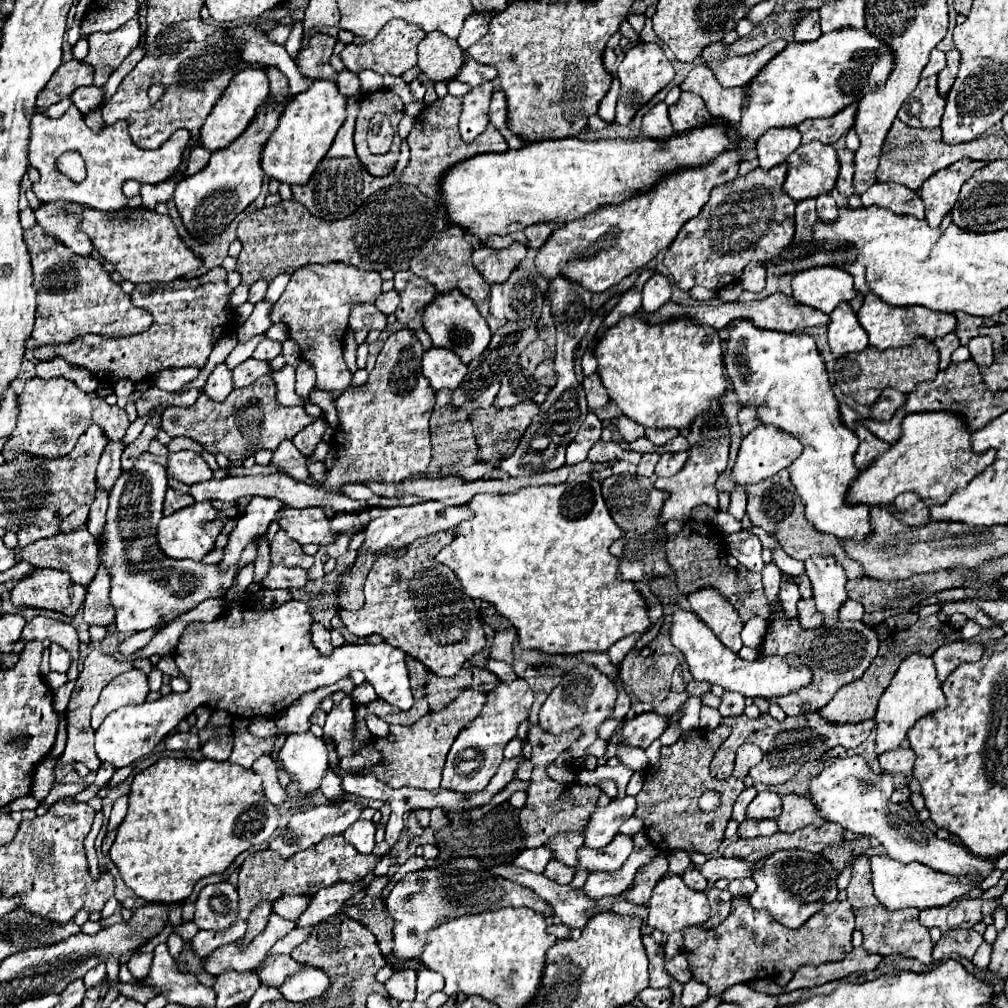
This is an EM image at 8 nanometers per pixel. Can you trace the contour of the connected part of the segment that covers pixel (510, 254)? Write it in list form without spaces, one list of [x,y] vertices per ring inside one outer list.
[[[519,242],[511,244],[505,250],[479,248],[473,252],[473,266],[481,272],[487,284],[503,284],[525,258],[525,254],[527,248]]]

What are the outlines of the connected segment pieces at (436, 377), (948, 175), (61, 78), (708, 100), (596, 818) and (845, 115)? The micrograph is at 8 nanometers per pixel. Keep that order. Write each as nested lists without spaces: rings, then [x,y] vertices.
[[[431,348],[423,356],[423,376],[429,380],[433,390],[455,390],[465,374],[467,366],[445,348]]]
[[[963,158],[947,166],[945,170],[935,172],[923,186],[921,186],[921,198],[925,202],[927,216],[931,228],[939,228],[941,220],[951,212],[959,198],[961,186],[981,168],[985,168],[985,162],[977,162],[971,158]]]
[[[77,60],[61,64],[61,68],[57,68],[53,78],[49,80],[47,88],[37,98],[37,106],[49,108],[51,104],[57,104],[59,100],[69,98],[77,88],[91,86],[91,84],[93,84],[93,68]]]
[[[695,66],[679,88],[683,92],[693,92],[701,96],[713,116],[723,116],[733,124],[739,122],[741,106],[745,100],[743,88],[721,88],[709,66]]]
[[[625,796],[623,800],[611,800],[609,806],[599,808],[591,816],[583,832],[585,846],[605,848],[619,834],[621,824],[635,814],[635,808],[637,808],[637,802],[633,796]]]
[[[853,102],[847,108],[843,108],[841,112],[837,112],[837,116],[805,120],[797,126],[797,130],[803,134],[805,144],[813,142],[813,140],[819,140],[823,144],[835,144],[853,126],[855,114],[857,114],[857,102]]]

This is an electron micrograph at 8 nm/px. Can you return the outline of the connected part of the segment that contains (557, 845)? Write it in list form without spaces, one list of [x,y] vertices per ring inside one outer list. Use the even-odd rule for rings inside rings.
[[[561,834],[555,836],[549,844],[545,844],[547,848],[553,848],[553,854],[559,862],[563,862],[565,866],[577,866],[579,858],[577,858],[577,850],[583,846],[583,836],[581,834]]]

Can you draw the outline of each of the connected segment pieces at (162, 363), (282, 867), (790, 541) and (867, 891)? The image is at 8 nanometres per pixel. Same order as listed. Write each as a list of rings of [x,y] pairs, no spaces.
[[[213,268],[207,274],[191,280],[179,278],[169,284],[137,284],[131,298],[133,306],[153,314],[155,322],[149,332],[121,340],[105,340],[103,336],[89,334],[73,340],[73,344],[37,348],[33,350],[33,356],[35,360],[63,358],[73,366],[87,368],[103,386],[109,386],[119,378],[129,378],[131,382],[149,380],[163,368],[203,368],[215,342],[223,334],[235,332],[235,312],[227,306],[231,290],[227,288],[225,276],[225,268]]]
[[[329,836],[327,840],[321,840],[321,844],[315,844],[313,848],[295,852],[291,858],[281,858],[273,850],[261,850],[245,858],[241,870],[239,870],[239,920],[235,928],[229,928],[231,936],[235,940],[245,936],[249,912],[263,900],[277,900],[285,894],[303,894],[303,896],[315,896],[317,890],[325,886],[333,886],[337,882],[357,882],[363,880],[369,872],[373,872],[377,864],[377,856],[373,854],[359,854],[351,844],[343,840],[343,836]]]
[[[781,470],[781,472],[777,472],[777,476],[769,478],[769,480],[749,484],[749,486],[745,486],[745,490],[747,490],[747,498],[749,498],[747,500],[747,514],[753,522],[753,526],[759,526],[767,534],[771,534],[783,546],[783,550],[789,556],[803,562],[813,554],[831,554],[831,556],[835,556],[837,564],[843,566],[843,570],[847,572],[847,578],[865,576],[861,564],[847,556],[843,544],[837,538],[833,538],[829,534],[823,534],[823,532],[817,532],[815,526],[805,518],[805,512],[803,512],[805,504],[801,502],[795,486],[791,484],[789,470]]]
[[[865,854],[859,856],[857,862],[853,864],[853,876],[847,886],[847,900],[851,902],[853,912],[857,916],[857,928],[863,932],[863,946],[867,952],[881,954],[881,956],[903,954],[907,958],[917,958],[921,964],[927,964],[927,966],[933,964],[933,958],[931,958],[933,944],[929,938],[929,930],[921,926],[917,920],[919,910],[903,908],[899,912],[891,912],[875,898],[873,884],[871,884],[871,864],[869,864],[869,856]]]

